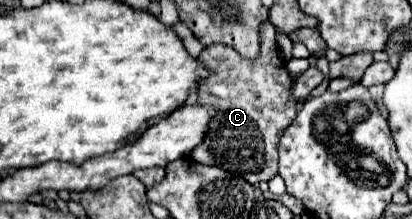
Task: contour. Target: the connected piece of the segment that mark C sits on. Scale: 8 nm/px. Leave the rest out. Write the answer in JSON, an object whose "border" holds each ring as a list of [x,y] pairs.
{"border":[[[269,20],[261,24],[259,28],[261,46],[259,46],[259,56],[255,60],[245,60],[237,52],[225,50],[223,44],[205,46],[197,58],[209,70],[209,76],[199,80],[197,104],[213,106],[215,116],[211,118],[203,144],[199,144],[195,152],[191,152],[191,158],[205,166],[219,166],[227,172],[235,172],[237,176],[243,176],[249,184],[259,184],[277,174],[277,142],[279,142],[277,132],[281,128],[287,128],[291,120],[297,116],[297,102],[291,96],[291,78],[285,68],[285,62],[279,58],[275,34],[277,30]]]}

